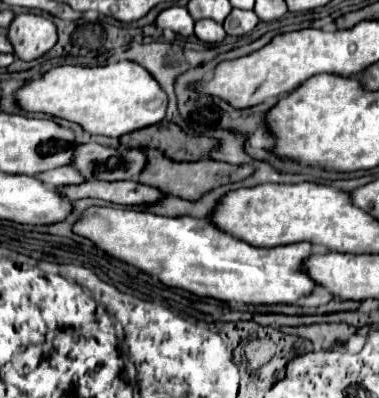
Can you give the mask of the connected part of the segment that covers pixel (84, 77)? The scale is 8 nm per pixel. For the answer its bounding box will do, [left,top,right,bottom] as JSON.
[17,60,167,136]

